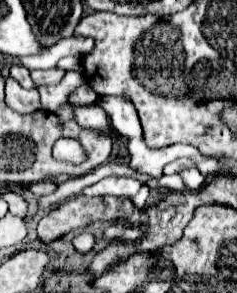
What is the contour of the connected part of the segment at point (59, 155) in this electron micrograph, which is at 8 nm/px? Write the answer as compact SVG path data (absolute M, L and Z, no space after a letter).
M77 139L55 141L52 152L57 161L65 161L65 163L73 163L73 165L81 165L87 161L87 151L83 149L83 145Z

